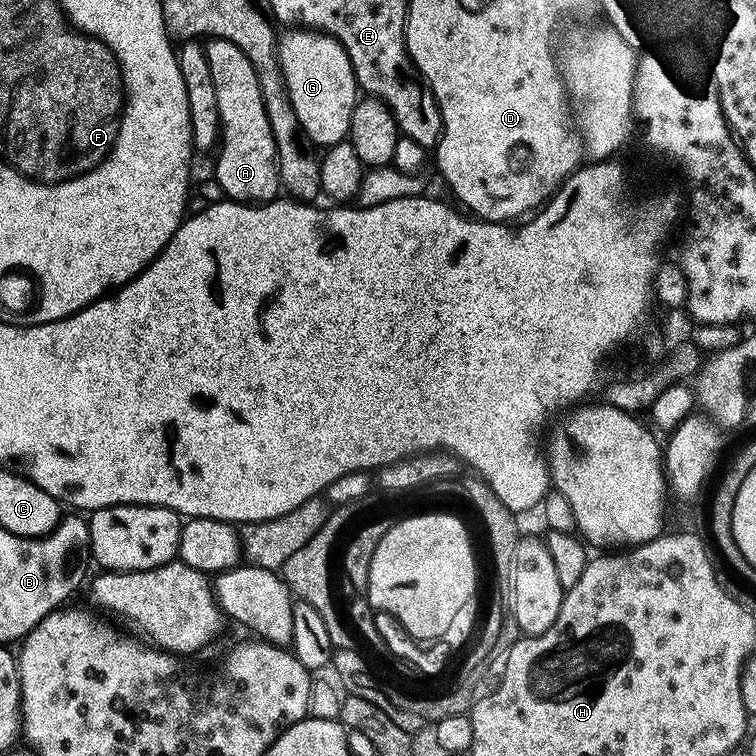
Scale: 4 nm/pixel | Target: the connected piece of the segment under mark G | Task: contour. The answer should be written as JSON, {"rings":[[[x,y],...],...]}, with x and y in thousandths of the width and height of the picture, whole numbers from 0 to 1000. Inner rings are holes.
{"rings":[[[392,45],[397,48],[376,48],[369,49],[365,60],[365,75],[370,83],[370,103],[376,108],[376,118],[381,122],[381,134],[389,151],[394,153],[394,161],[399,167],[399,172],[405,176],[409,185],[419,193],[438,193],[442,190],[452,190],[459,187],[460,173],[463,172],[463,156],[468,151],[468,140],[474,131],[474,112],[471,108],[471,99],[468,98],[468,87],[463,87],[463,77],[458,71],[458,66],[452,60],[439,48],[430,48],[427,45]]]}

